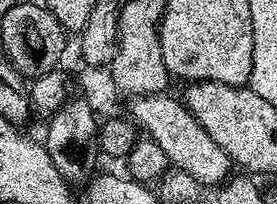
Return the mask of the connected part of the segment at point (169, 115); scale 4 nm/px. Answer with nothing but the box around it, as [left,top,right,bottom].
[129,93,232,185]

